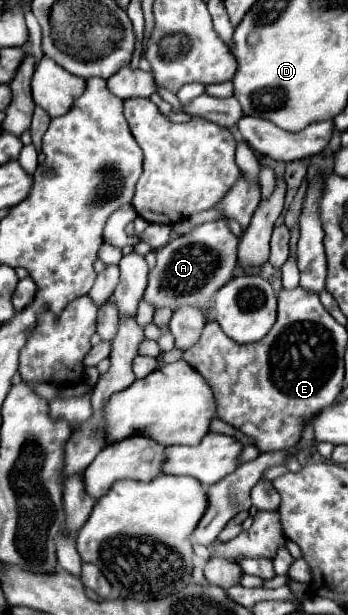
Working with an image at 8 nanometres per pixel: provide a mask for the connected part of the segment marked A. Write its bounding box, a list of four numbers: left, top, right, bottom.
[145,219,239,319]

